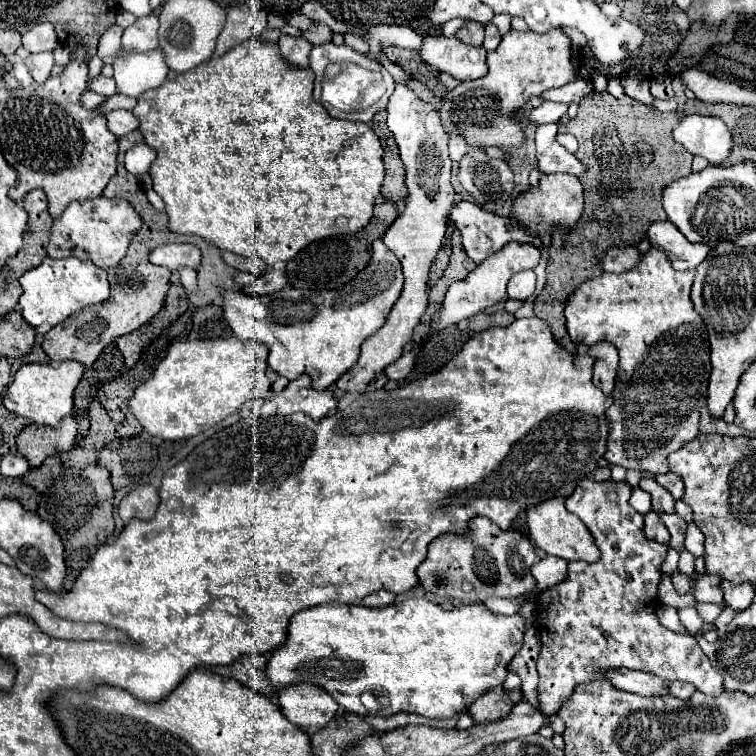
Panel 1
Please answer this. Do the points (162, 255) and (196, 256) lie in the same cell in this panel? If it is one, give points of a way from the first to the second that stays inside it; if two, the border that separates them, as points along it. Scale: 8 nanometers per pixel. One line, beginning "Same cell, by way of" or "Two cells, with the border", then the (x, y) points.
Same cell, by way of (179, 259)

